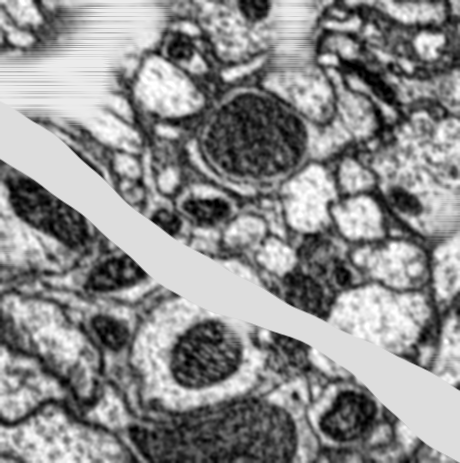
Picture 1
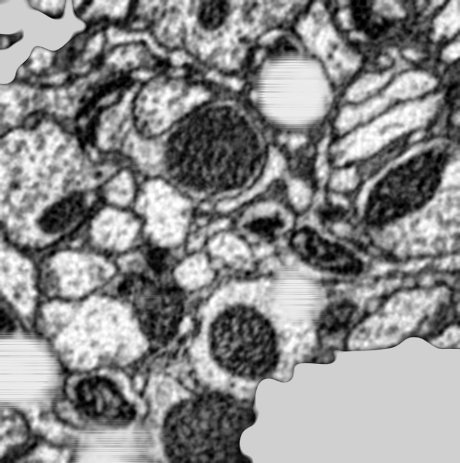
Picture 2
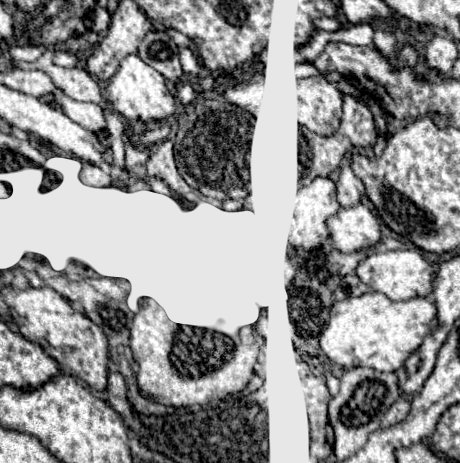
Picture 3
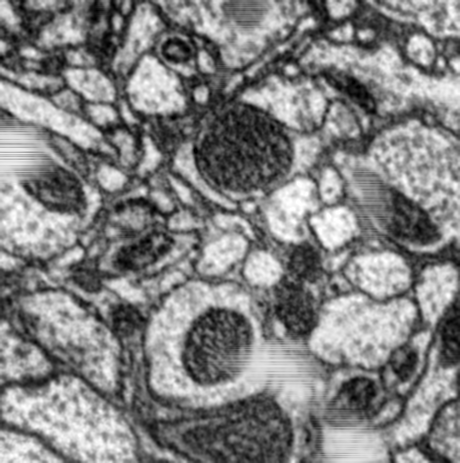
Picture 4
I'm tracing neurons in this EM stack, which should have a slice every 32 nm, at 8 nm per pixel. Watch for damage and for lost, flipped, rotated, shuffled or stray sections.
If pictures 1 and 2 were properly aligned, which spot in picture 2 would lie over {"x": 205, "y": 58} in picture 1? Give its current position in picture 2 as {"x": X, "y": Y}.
{"x": 259, "y": 66}

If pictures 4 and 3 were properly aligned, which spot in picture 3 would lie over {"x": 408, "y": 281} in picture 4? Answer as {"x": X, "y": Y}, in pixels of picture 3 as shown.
{"x": 425, "y": 282}

